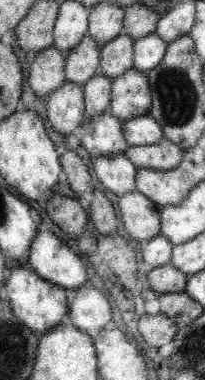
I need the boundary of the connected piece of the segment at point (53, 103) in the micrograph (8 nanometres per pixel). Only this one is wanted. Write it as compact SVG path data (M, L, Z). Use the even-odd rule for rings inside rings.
M63 83L45 98L45 121L61 136L70 134L72 129L82 125L86 117L86 104L82 87L78 84Z

